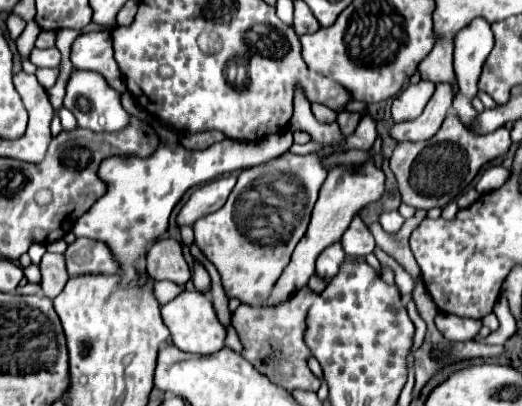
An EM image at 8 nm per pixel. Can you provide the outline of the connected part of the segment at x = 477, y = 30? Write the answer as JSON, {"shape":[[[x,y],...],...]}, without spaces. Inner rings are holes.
{"shape":[[[484,18],[472,20],[454,38],[454,72],[456,72],[456,82],[458,82],[458,94],[454,98],[454,112],[470,128],[476,126],[476,120],[480,116],[480,112],[476,112],[474,106],[472,106],[472,98],[478,94],[476,84],[478,84],[478,78],[480,78],[480,70],[482,70],[482,64],[486,62],[492,46],[494,46],[494,36],[492,36],[490,24]]]}

